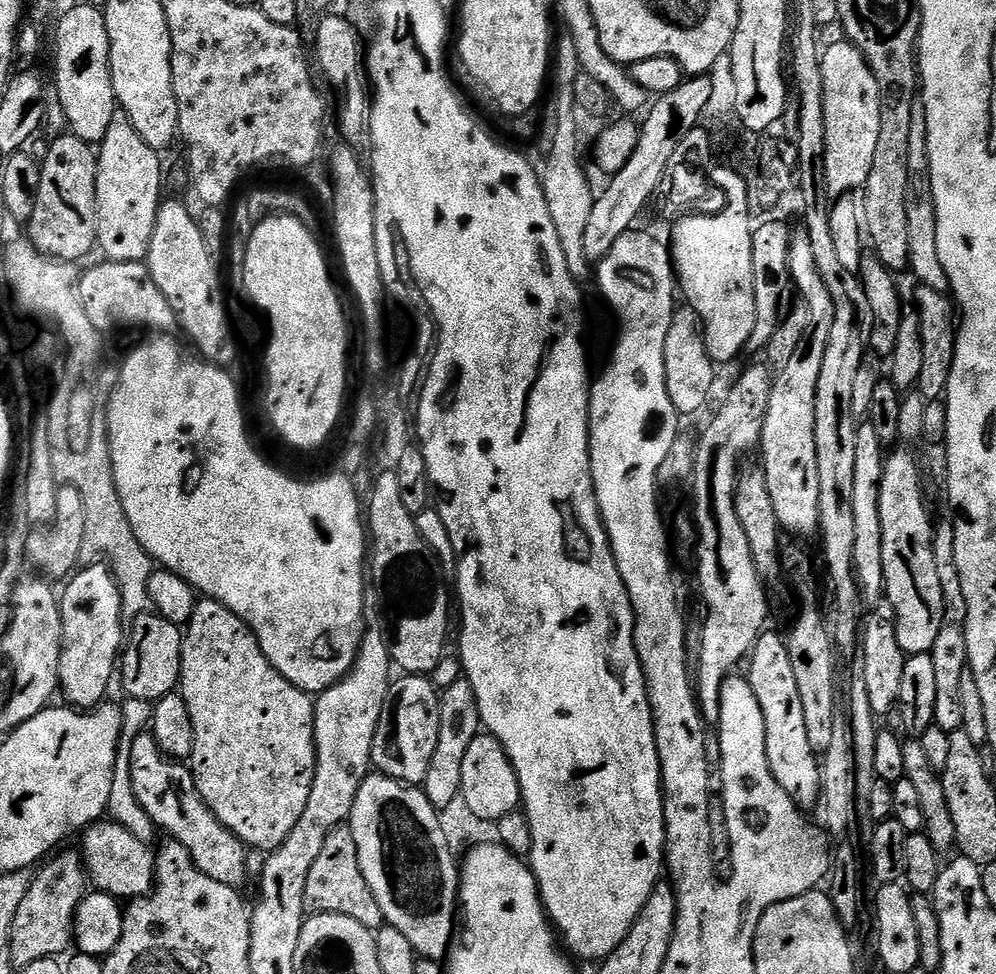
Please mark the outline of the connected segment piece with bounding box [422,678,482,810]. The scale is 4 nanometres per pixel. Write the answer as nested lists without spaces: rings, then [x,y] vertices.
[[[461,678],[440,692],[440,721],[438,722],[438,750],[434,750],[434,758],[430,762],[430,770],[426,770],[422,790],[428,801],[438,810],[445,810],[452,803],[460,800],[462,786],[462,762],[466,759],[466,750],[470,750],[470,742],[481,735],[482,725],[478,698],[474,694],[474,686],[466,678]]]

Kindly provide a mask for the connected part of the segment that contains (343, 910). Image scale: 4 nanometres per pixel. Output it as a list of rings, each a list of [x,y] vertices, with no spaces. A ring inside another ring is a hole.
[[[347,823],[338,825],[330,834],[326,834],[326,842],[314,866],[310,866],[310,875],[306,877],[306,894],[304,907],[309,913],[338,914],[342,918],[354,918],[354,922],[362,922],[362,926],[379,930],[385,927],[386,921],[370,886],[366,886],[366,878],[362,874],[362,866],[358,862],[358,845],[354,843],[354,834]]]

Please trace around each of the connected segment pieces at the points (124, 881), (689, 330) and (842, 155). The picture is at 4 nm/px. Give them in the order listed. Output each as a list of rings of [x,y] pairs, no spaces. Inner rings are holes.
[[[99,820],[89,825],[83,836],[80,850],[85,871],[97,891],[109,893],[119,900],[139,899],[153,891],[156,857],[150,846],[142,844],[127,828],[113,820]]]
[[[690,306],[681,307],[673,315],[670,334],[666,338],[664,357],[666,358],[666,390],[670,394],[670,402],[674,402],[677,413],[687,417],[686,415],[692,416],[695,412],[702,411],[708,395],[712,392],[717,369],[708,354],[708,346],[704,343],[704,329],[700,316]]]
[[[841,42],[839,46],[830,46],[823,49],[820,53],[820,69],[822,70],[822,90],[824,91],[824,117],[826,118],[826,186],[828,187],[828,196],[839,198],[845,196],[848,192],[859,193],[865,182],[870,178],[870,166],[874,166],[874,149],[878,146],[878,129],[882,123],[882,110],[880,109],[880,91],[878,82],[866,62],[866,58],[859,52],[853,44]]]

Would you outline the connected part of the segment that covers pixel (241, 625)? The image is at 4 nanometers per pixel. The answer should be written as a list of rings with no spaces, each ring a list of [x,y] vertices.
[[[207,598],[197,599],[196,609],[192,615],[192,621],[186,626],[184,632],[184,645],[182,646],[182,662],[180,663],[180,683],[178,691],[184,697],[186,706],[190,710],[190,722],[194,722],[194,750],[190,767],[192,775],[196,777],[198,794],[206,802],[218,822],[226,826],[238,837],[249,849],[259,850],[265,854],[275,852],[294,826],[298,826],[298,820],[302,818],[302,812],[306,810],[306,802],[310,802],[310,790],[314,786],[314,774],[316,773],[316,706],[313,697],[295,688],[274,665],[262,654],[262,646],[258,646],[258,638],[248,629],[248,624],[238,618],[226,606],[222,606],[217,600]]]

